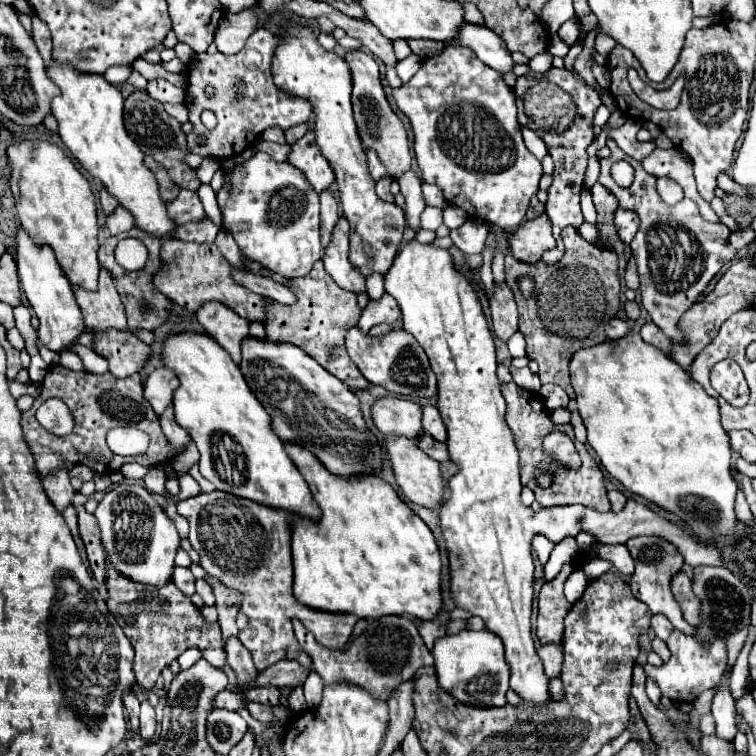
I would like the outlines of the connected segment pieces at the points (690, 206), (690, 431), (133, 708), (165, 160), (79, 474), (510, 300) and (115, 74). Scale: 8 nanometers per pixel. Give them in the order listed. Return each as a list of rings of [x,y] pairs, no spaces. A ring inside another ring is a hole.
[[[606,140],[606,146],[612,150],[610,158],[600,160],[600,178],[598,182],[606,186],[620,202],[622,208],[634,210],[640,216],[640,230],[636,232],[634,240],[630,242],[632,254],[638,260],[638,274],[640,274],[640,296],[642,306],[650,314],[652,322],[670,338],[680,342],[682,336],[676,330],[678,318],[684,314],[686,308],[690,308],[698,294],[706,288],[706,284],[720,272],[720,268],[736,256],[736,250],[728,246],[730,230],[722,222],[708,222],[700,216],[698,206],[690,198],[682,198],[678,204],[668,206],[658,190],[656,190],[656,178],[650,176],[642,164],[610,142]],[[626,160],[634,168],[634,184],[628,188],[622,188],[614,182],[610,168],[614,162]]]
[[[628,332],[624,338],[618,338],[614,342],[606,340],[598,346],[590,346],[584,350],[578,350],[570,362],[570,376],[572,376],[572,386],[576,390],[576,402],[578,402],[578,412],[584,420],[584,426],[588,430],[588,444],[596,450],[602,466],[624,484],[626,490],[658,504],[660,508],[676,514],[680,520],[684,520],[686,524],[692,526],[694,534],[702,540],[702,542],[716,542],[722,536],[730,536],[736,530],[738,518],[734,512],[734,502],[736,502],[736,494],[738,494],[738,486],[730,474],[730,456],[732,456],[732,448],[728,444],[728,434],[720,424],[720,408],[718,408],[718,400],[708,396],[704,392],[704,388],[692,380],[692,376],[682,370],[674,360],[670,360],[666,354],[662,354],[658,348],[648,346],[646,342],[642,342],[638,332]]]
[[[126,690],[124,696],[122,696],[122,700],[124,700],[124,708],[126,708],[126,712],[128,712],[128,718],[130,718],[130,728],[132,728],[132,732],[138,732],[140,702],[138,702],[138,698],[134,696],[132,690]]]
[[[144,90],[132,92],[124,102],[124,126],[126,126],[128,136],[140,146],[140,150],[144,154],[150,154],[156,162],[160,162],[166,168],[174,184],[178,184],[180,188],[192,190],[192,192],[200,188],[196,170],[190,168],[184,160],[190,154],[190,150],[186,146],[186,134],[182,132],[182,124],[176,118],[172,118],[160,102],[150,98],[150,94],[146,94]]]
[[[74,466],[74,468],[70,470],[70,478],[72,478],[72,486],[74,486],[74,490],[78,492],[80,486],[82,486],[84,482],[88,482],[88,480],[94,478],[94,472],[92,472],[90,468],[86,468],[86,466]]]
[[[494,284],[494,298],[490,302],[492,308],[492,330],[500,340],[508,340],[518,330],[518,312],[514,296],[506,284]]]
[[[112,66],[104,72],[104,78],[110,84],[124,84],[130,74],[132,74],[132,66]]]

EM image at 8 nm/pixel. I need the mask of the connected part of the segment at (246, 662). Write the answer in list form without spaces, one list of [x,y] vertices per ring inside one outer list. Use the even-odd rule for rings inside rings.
[[[230,636],[226,640],[226,652],[228,652],[228,664],[236,672],[237,686],[242,688],[249,686],[256,677],[257,670],[246,646],[242,646],[242,642],[236,636]]]

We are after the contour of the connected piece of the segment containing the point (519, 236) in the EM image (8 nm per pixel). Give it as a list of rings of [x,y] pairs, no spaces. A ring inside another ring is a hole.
[[[542,214],[534,220],[528,220],[514,232],[510,250],[514,258],[528,262],[528,264],[536,264],[542,258],[542,254],[546,250],[552,250],[554,246],[556,246],[556,240],[552,236],[550,218]]]

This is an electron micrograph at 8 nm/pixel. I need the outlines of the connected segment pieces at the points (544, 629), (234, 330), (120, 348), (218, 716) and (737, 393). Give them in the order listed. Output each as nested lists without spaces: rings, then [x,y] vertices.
[[[564,564],[562,572],[550,582],[546,582],[538,596],[538,626],[536,636],[540,644],[560,644],[564,632],[564,616],[570,612],[572,604],[564,596],[564,582],[576,566]]]
[[[206,302],[196,312],[198,322],[204,330],[232,356],[232,360],[240,362],[240,342],[248,336],[246,318],[234,314],[228,306],[220,302]]]
[[[100,330],[94,332],[94,352],[108,360],[110,372],[116,378],[126,378],[134,372],[140,372],[150,356],[150,346],[140,342],[130,332]]]
[[[214,708],[208,714],[206,734],[208,734],[208,744],[212,746],[214,752],[228,754],[240,742],[246,730],[248,730],[246,720],[234,710]]]
[[[727,359],[714,365],[710,373],[710,381],[714,390],[728,404],[736,408],[744,408],[748,404],[750,390],[740,366],[734,360]]]

